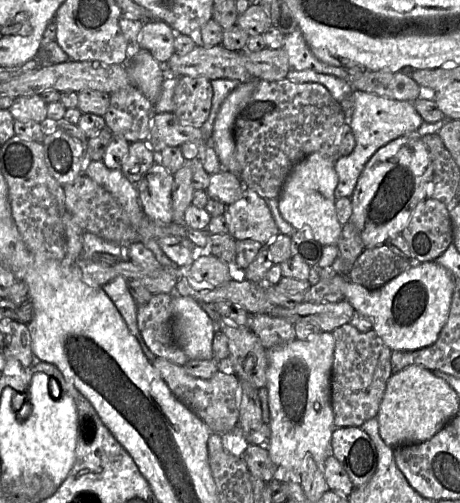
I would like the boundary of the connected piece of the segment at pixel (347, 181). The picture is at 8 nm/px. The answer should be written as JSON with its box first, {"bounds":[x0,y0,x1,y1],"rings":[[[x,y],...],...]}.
{"bounds":[334,90,424,199],"rings":[[[353,90],[352,100],[354,109],[350,126],[356,143],[349,155],[341,156],[334,164],[338,176],[335,199],[352,196],[365,165],[378,149],[400,136],[415,132],[424,122],[411,101],[389,99],[361,90]]]}

